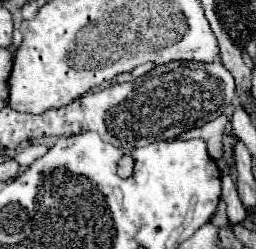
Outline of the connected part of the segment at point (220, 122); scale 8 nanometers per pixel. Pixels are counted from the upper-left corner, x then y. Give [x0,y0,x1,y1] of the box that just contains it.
[177,115,227,159]

